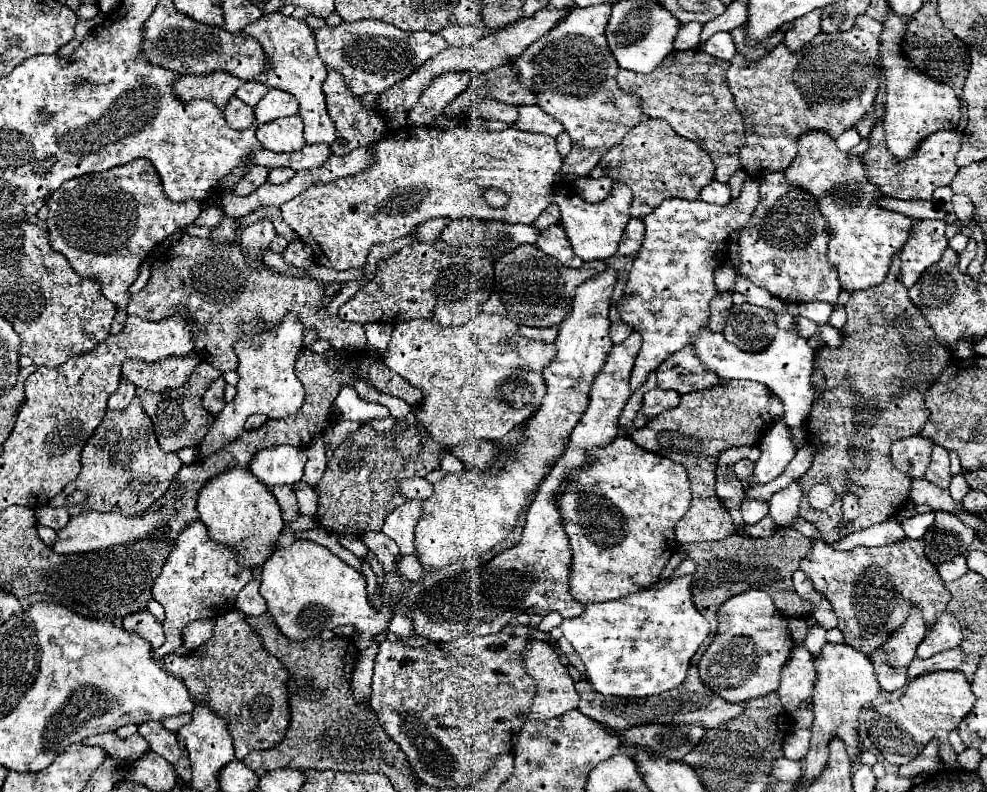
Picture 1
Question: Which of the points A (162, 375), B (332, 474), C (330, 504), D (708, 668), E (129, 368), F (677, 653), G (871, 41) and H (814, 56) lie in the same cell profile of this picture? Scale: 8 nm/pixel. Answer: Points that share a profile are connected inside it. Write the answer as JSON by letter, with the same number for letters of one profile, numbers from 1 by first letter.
{"A":1,"B":2,"C":2,"D":3,"E":1,"F":4,"G":5,"H":5}

